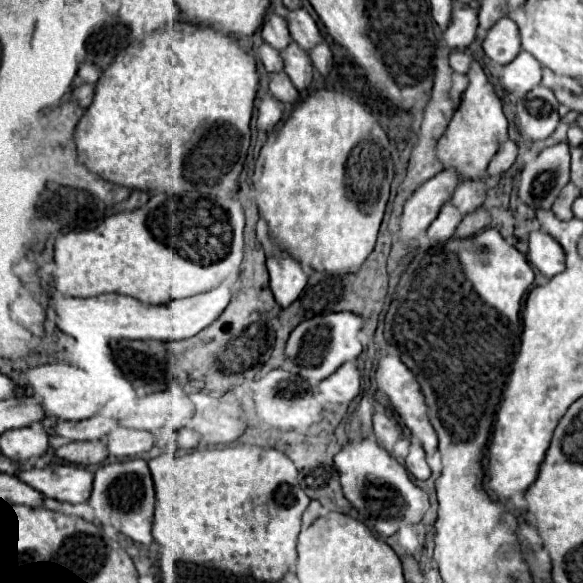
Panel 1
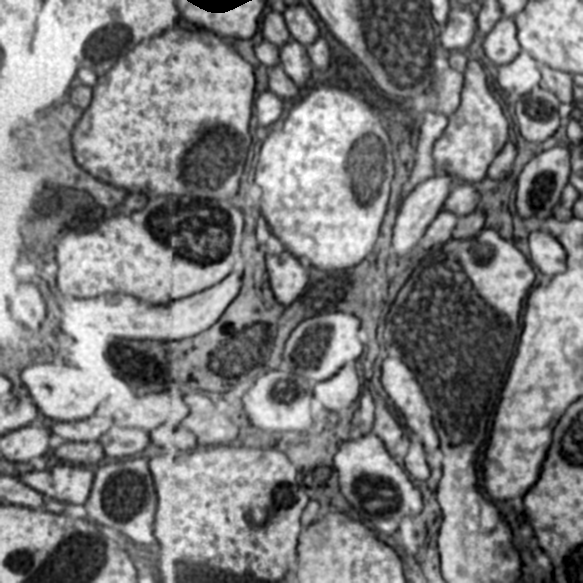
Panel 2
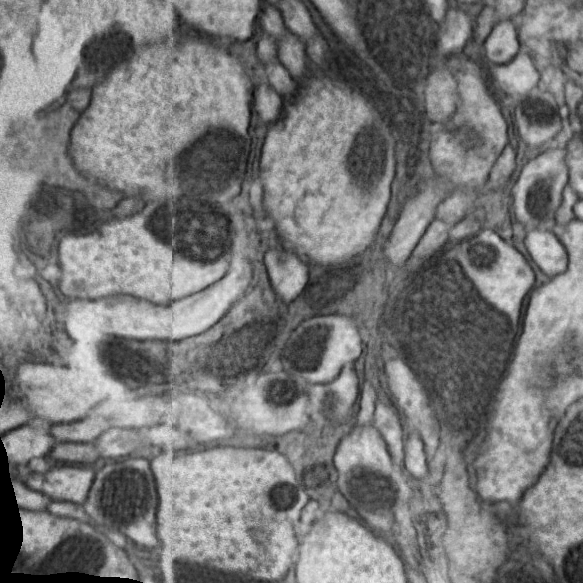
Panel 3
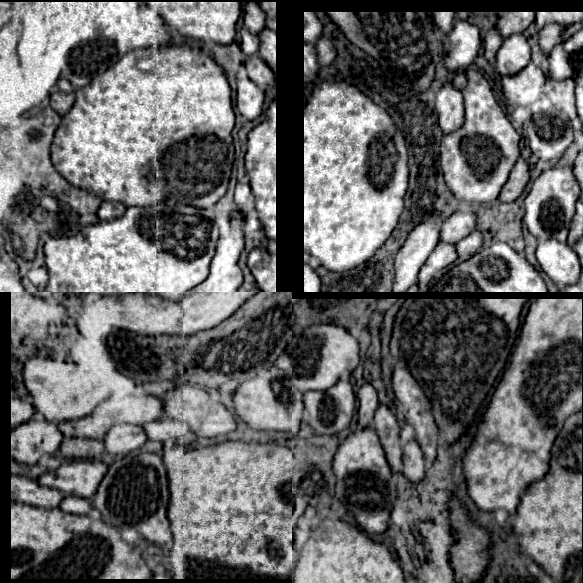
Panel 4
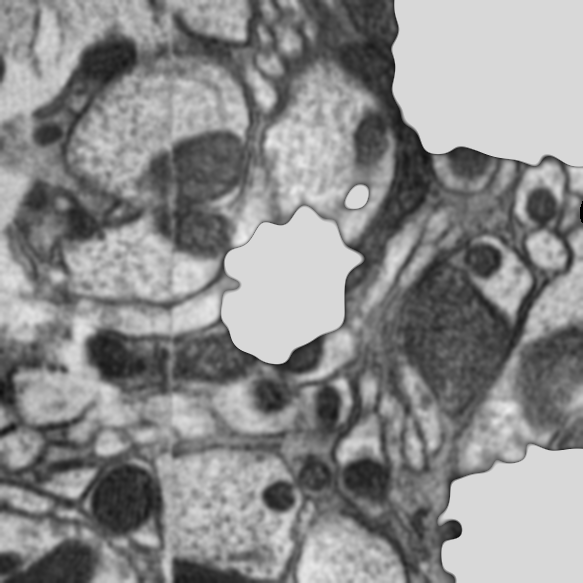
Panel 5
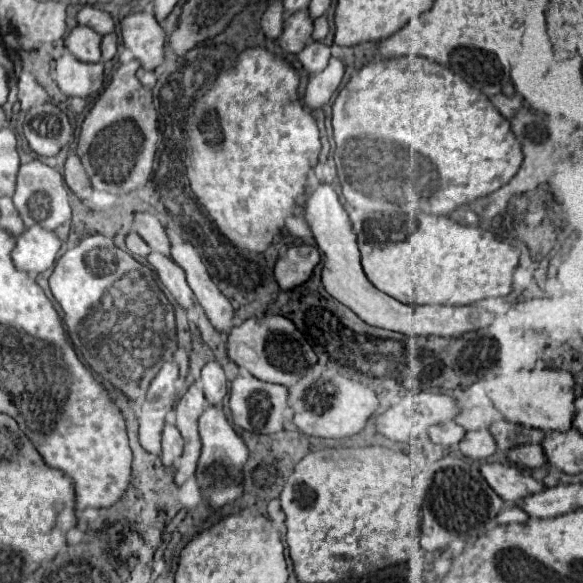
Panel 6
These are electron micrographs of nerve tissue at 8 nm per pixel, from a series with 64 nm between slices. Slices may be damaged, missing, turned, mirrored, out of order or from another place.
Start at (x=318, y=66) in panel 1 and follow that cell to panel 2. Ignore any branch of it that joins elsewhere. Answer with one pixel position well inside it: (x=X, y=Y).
(x=320, y=54)

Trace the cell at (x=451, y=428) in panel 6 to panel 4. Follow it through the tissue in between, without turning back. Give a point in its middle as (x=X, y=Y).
(x=165, y=429)

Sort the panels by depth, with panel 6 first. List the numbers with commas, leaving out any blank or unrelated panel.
6, 5, 4, 3, 2, 1

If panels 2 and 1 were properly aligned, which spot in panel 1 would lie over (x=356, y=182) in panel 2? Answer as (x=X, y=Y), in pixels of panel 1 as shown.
(x=356, y=182)

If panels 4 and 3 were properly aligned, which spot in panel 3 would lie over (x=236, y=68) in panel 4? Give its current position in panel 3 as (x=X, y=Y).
(x=252, y=67)

